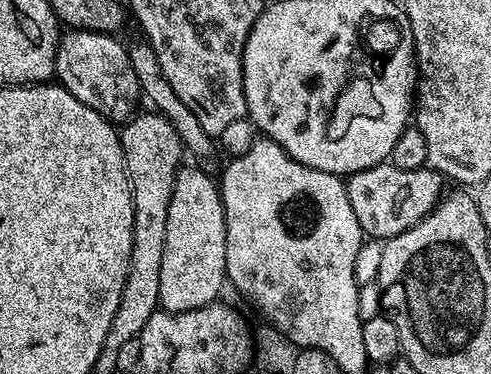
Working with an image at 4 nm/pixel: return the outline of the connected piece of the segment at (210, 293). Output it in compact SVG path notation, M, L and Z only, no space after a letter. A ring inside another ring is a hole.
M181 167L166 210L162 274L158 274L160 308L166 312L198 310L213 303L226 288L226 214L220 185L200 168Z

